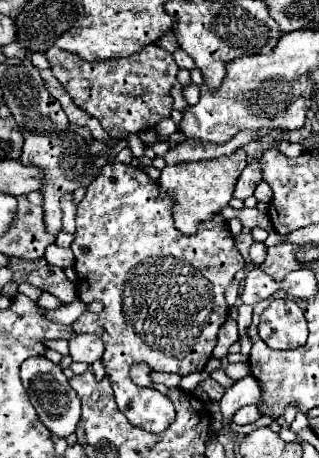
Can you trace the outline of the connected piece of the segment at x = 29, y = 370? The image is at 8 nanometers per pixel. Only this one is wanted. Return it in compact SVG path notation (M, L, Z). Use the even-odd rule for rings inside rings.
M32 357L24 361L22 369L22 383L30 395L30 403L36 409L40 421L48 427L52 435L58 439L66 439L76 431L76 425L80 421L80 397L78 393L70 387L66 375L58 365L48 361L46 357Z

